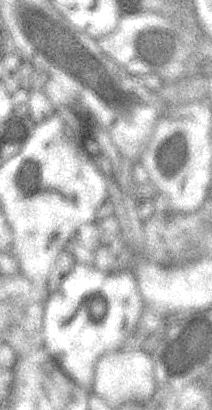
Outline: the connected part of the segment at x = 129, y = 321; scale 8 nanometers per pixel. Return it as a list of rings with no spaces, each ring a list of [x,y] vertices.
[[[76,264],[47,300],[44,349],[71,380],[91,394],[97,361],[104,354],[121,350],[143,311],[144,303],[131,271],[104,274],[91,265]]]

